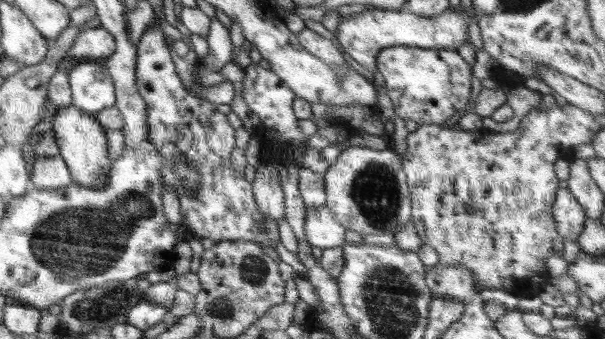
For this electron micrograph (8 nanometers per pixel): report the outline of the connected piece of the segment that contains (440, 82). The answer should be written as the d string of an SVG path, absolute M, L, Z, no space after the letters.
M385 47L377 55L376 71L384 76L386 97L393 105L393 116L400 122L412 120L418 126L443 126L452 122L468 104L473 76L470 65L456 49Z

